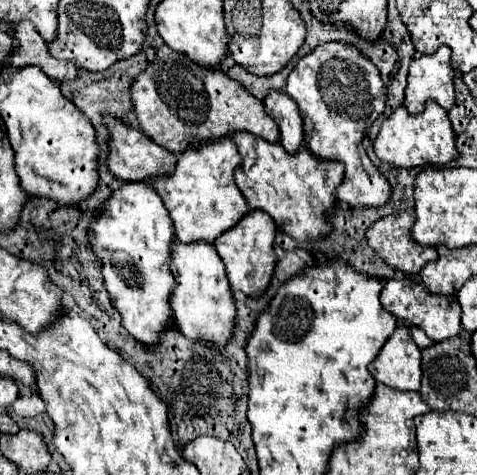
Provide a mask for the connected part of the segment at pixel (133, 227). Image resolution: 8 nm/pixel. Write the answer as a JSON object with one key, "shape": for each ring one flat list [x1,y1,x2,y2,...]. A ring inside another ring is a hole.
{"shape":[[122,182,104,202,88,236,94,254,102,260,104,286,122,314,124,328,144,346,154,346,160,330,172,318,168,298,176,284,170,272,172,220,160,196,144,182]]}

